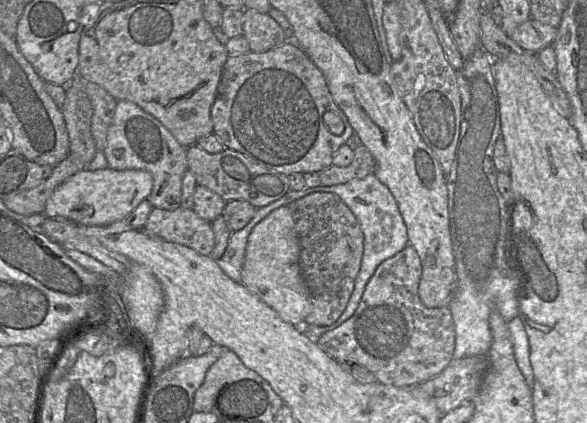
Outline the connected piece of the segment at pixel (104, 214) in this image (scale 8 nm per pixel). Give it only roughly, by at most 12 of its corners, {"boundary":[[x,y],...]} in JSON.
{"boundary":[[83,169],[43,214],[83,226],[124,220],[152,191],[144,170]]}

